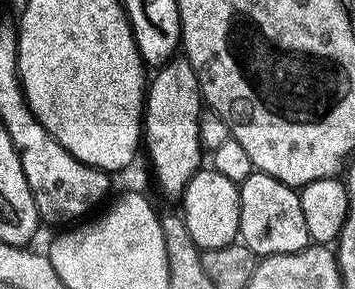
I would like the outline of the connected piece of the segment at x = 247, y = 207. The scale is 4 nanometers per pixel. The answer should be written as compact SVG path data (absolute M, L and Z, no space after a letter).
M254 172L240 186L241 232L243 245L260 258L272 255L288 255L305 250L311 243L307 211L293 187L270 177Z

